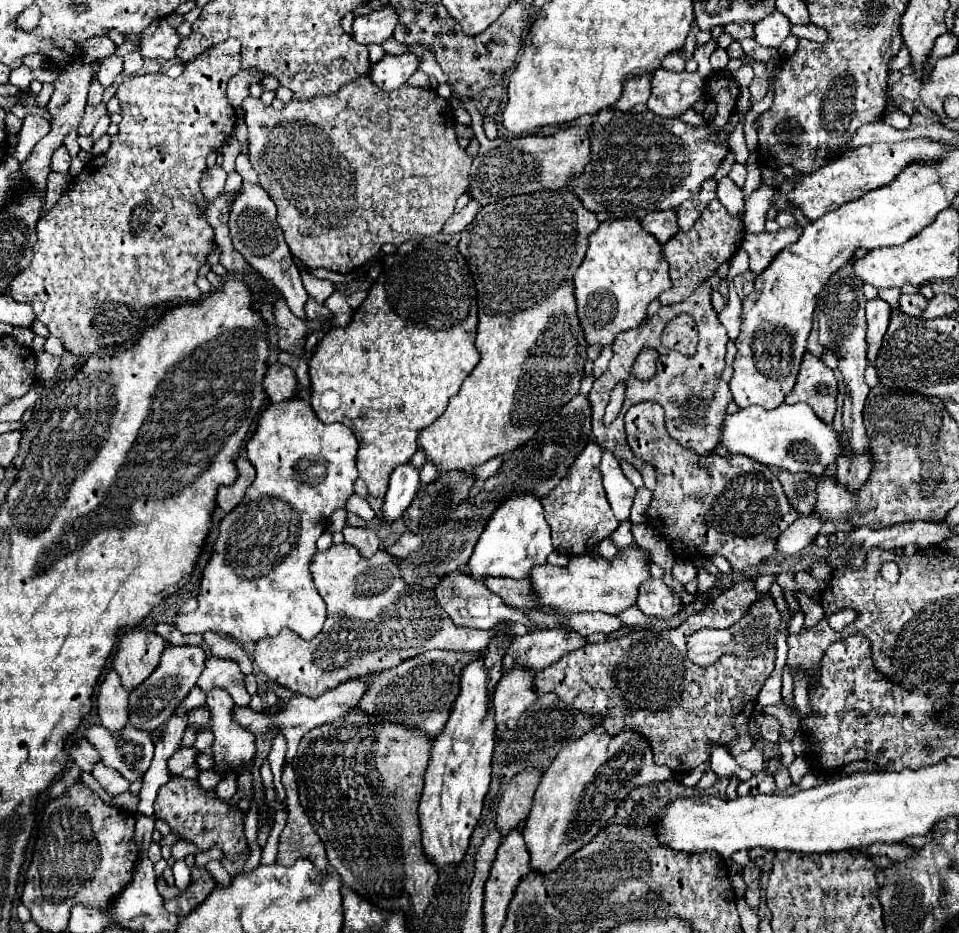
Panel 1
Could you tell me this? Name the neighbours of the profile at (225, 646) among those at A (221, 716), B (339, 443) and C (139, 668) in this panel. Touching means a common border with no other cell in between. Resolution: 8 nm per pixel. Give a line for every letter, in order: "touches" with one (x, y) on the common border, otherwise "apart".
A: apart
B: touches (216, 633)
C: apart

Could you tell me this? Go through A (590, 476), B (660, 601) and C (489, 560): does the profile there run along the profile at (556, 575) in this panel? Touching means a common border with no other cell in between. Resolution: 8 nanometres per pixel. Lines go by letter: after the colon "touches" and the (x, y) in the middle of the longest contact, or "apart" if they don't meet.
A: touches (580, 555)
B: touches (638, 588)
C: touches (533, 567)

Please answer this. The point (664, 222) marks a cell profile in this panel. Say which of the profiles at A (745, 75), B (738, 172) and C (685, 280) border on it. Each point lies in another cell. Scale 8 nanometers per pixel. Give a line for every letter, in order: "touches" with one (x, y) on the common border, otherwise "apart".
A: apart
B: apart
C: touches (671, 237)

